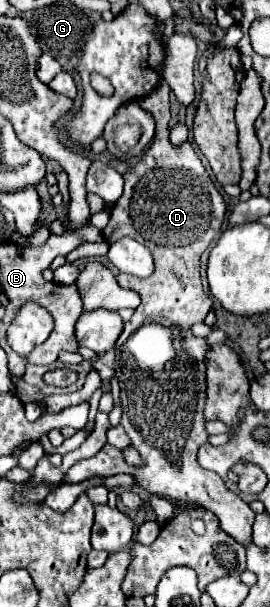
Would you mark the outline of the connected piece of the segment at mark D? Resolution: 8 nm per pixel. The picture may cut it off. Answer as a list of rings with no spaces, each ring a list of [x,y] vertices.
[[[160,78],[158,86],[148,94],[136,100],[144,110],[148,110],[156,120],[156,136],[146,150],[146,154],[140,158],[140,162],[130,168],[124,174],[124,194],[118,198],[110,212],[110,222],[102,230],[104,240],[114,242],[120,236],[132,236],[140,244],[144,244],[152,256],[154,256],[154,274],[148,278],[138,276],[116,276],[118,284],[130,290],[136,290],[142,298],[142,304],[134,310],[132,318],[124,324],[124,332],[116,340],[116,378],[120,382],[120,400],[122,400],[122,416],[126,416],[126,430],[130,438],[130,446],[138,450],[140,458],[144,460],[142,466],[132,466],[124,460],[124,450],[118,450],[110,444],[106,444],[96,456],[88,460],[76,462],[62,478],[60,484],[36,484],[24,488],[20,492],[20,504],[32,504],[32,500],[44,500],[50,492],[60,488],[62,484],[78,484],[92,476],[116,476],[116,474],[130,474],[138,486],[148,490],[150,494],[158,494],[170,500],[182,500],[192,502],[196,506],[202,506],[206,510],[212,510],[218,520],[220,528],[230,534],[236,542],[242,546],[252,544],[252,522],[254,512],[252,508],[234,492],[222,484],[222,478],[214,472],[208,472],[198,466],[196,454],[198,448],[206,442],[208,434],[204,430],[204,400],[206,400],[206,380],[204,380],[204,354],[208,350],[208,344],[204,338],[196,338],[190,332],[190,326],[194,322],[204,322],[206,314],[212,308],[212,300],[204,294],[202,282],[200,282],[200,256],[210,246],[210,242],[220,232],[220,226],[224,222],[226,204],[220,192],[216,190],[214,182],[206,174],[200,158],[196,156],[190,142],[172,144],[168,138],[168,122],[170,122],[170,106],[168,106],[168,94],[170,88]]]

